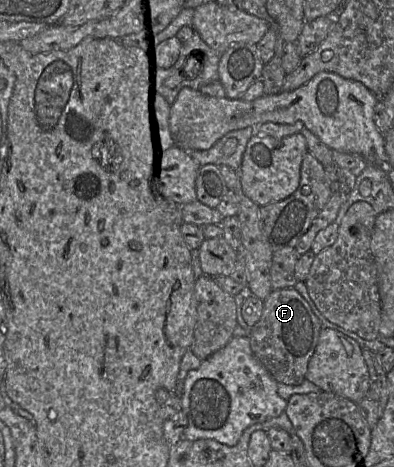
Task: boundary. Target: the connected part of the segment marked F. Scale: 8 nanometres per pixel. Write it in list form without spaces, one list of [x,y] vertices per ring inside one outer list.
[[[294,287],[272,290],[263,300],[260,319],[249,328],[251,350],[273,379],[277,383],[300,385],[322,330],[321,322],[301,294]]]

